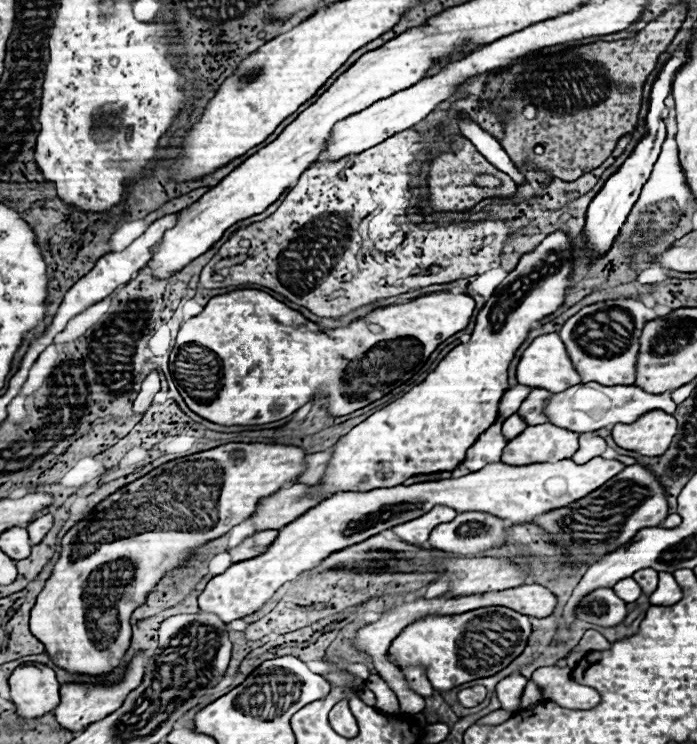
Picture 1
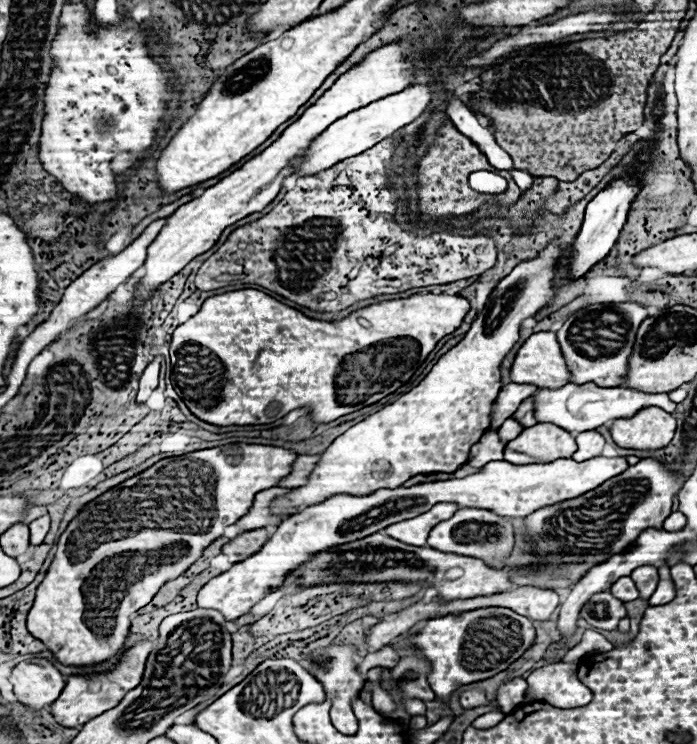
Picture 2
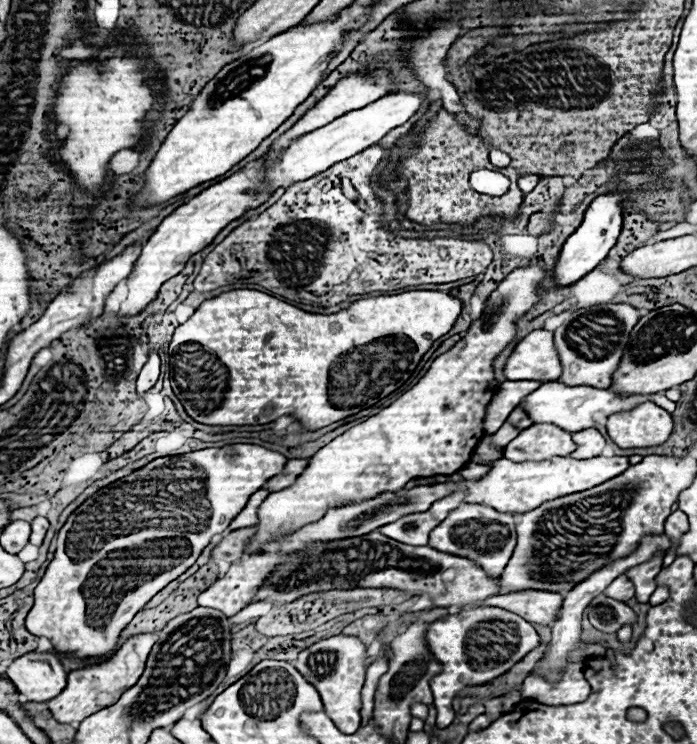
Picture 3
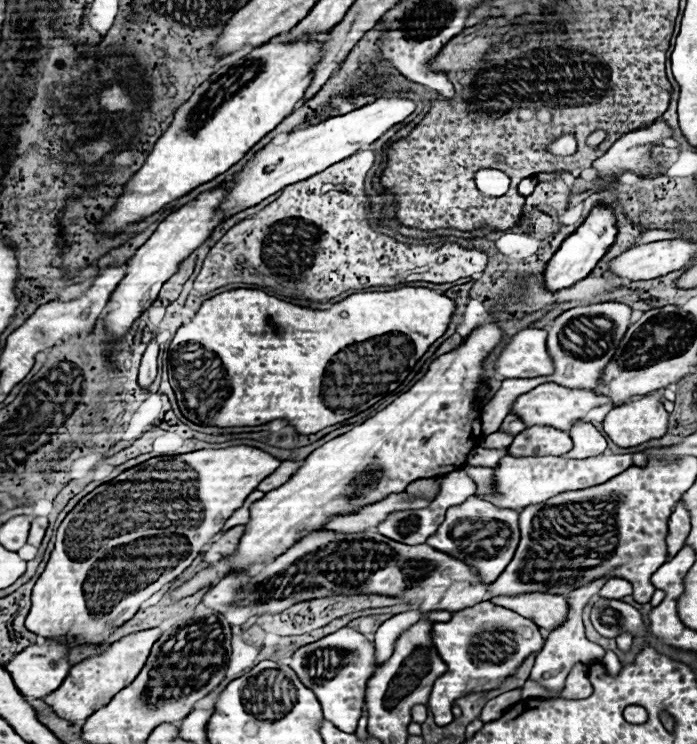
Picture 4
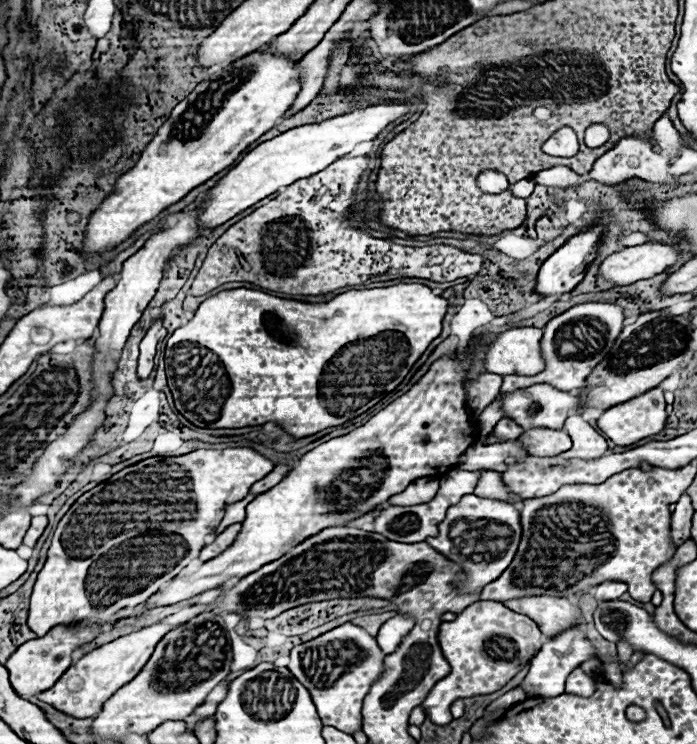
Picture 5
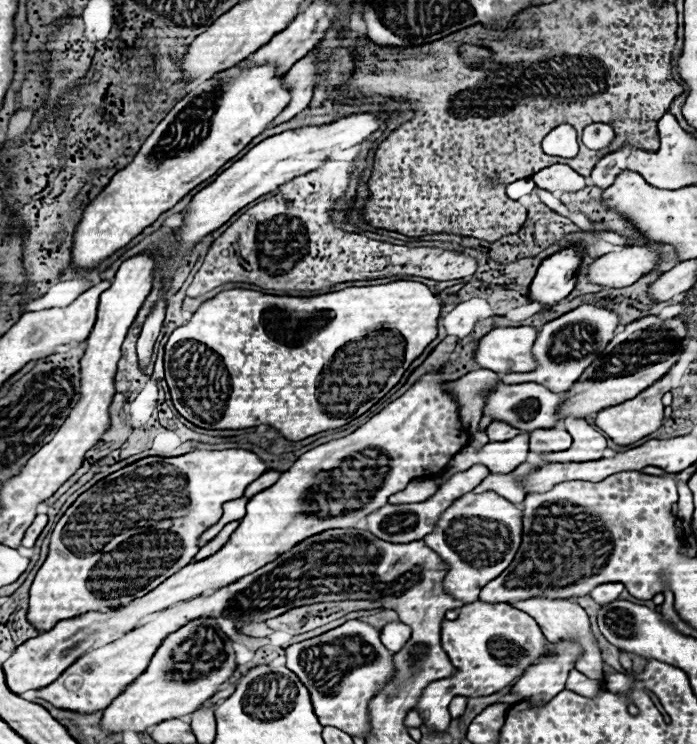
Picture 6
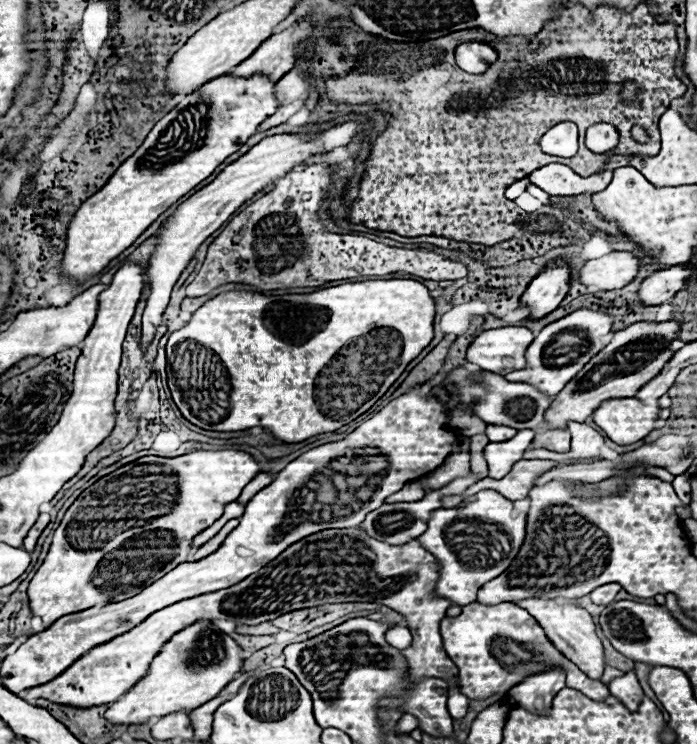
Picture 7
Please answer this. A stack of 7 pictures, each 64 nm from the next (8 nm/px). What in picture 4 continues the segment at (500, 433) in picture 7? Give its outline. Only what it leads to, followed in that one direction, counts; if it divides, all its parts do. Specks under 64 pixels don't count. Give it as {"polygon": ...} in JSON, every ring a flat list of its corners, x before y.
{"polygon":[[508,414,508,418,504,418,500,430,508,430,508,434,516,436,516,434,520,434,520,430,524,430,524,428,526,428,526,424,524,424,516,414]]}

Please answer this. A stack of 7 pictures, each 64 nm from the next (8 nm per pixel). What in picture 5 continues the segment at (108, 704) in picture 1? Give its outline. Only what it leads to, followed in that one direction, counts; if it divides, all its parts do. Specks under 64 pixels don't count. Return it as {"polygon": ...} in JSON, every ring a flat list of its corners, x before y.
{"polygon":[[158,622,158,624,152,624,148,628,142,628,142,630,136,630,132,634,126,634,126,636,120,636,116,638,114,642,110,644,104,644,102,648,86,654,84,658,80,658,76,664,70,666,68,672,64,672,64,676,60,678,60,682,56,682,56,686,52,690,46,690,44,694,36,696,40,698,42,702,54,706,56,710,64,712,66,716,72,716,72,718,92,718,94,714,98,714,104,706,104,702,124,684,128,684,142,668,144,664,148,662,148,658,152,656,152,650,156,646,156,642,160,642,160,638,176,628,178,624,174,626,168,626,164,622]]}

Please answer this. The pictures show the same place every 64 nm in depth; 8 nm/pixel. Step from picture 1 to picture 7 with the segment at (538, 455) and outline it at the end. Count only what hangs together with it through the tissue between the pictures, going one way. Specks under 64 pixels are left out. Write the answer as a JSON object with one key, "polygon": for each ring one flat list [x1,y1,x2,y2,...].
{"polygon":[[546,430,538,432,532,440,534,448,546,448,552,452,566,452,570,448,570,434,568,430]]}

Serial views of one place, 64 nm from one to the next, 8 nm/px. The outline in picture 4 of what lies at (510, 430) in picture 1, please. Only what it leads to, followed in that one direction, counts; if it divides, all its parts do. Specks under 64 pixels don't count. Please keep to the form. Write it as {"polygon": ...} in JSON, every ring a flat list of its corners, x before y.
{"polygon":[[498,430,496,434,488,434,484,436,484,440,480,442,482,448,506,448,512,442,512,434,506,434,502,430]]}

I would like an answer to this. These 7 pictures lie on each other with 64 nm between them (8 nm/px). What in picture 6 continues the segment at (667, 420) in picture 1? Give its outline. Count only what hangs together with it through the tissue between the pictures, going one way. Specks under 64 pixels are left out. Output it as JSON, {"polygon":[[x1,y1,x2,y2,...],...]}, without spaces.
{"polygon":[[670,372,656,384,652,384,648,390,640,392,636,398,632,400,626,400,622,404,616,404,616,406,608,406,604,410,598,412,598,418,596,418,596,426,606,432,616,444,620,446,626,446,626,444,632,444,632,442,638,442,640,438,656,432,660,426,662,426,662,420,664,420,664,404,662,404,662,396,670,390]]}

